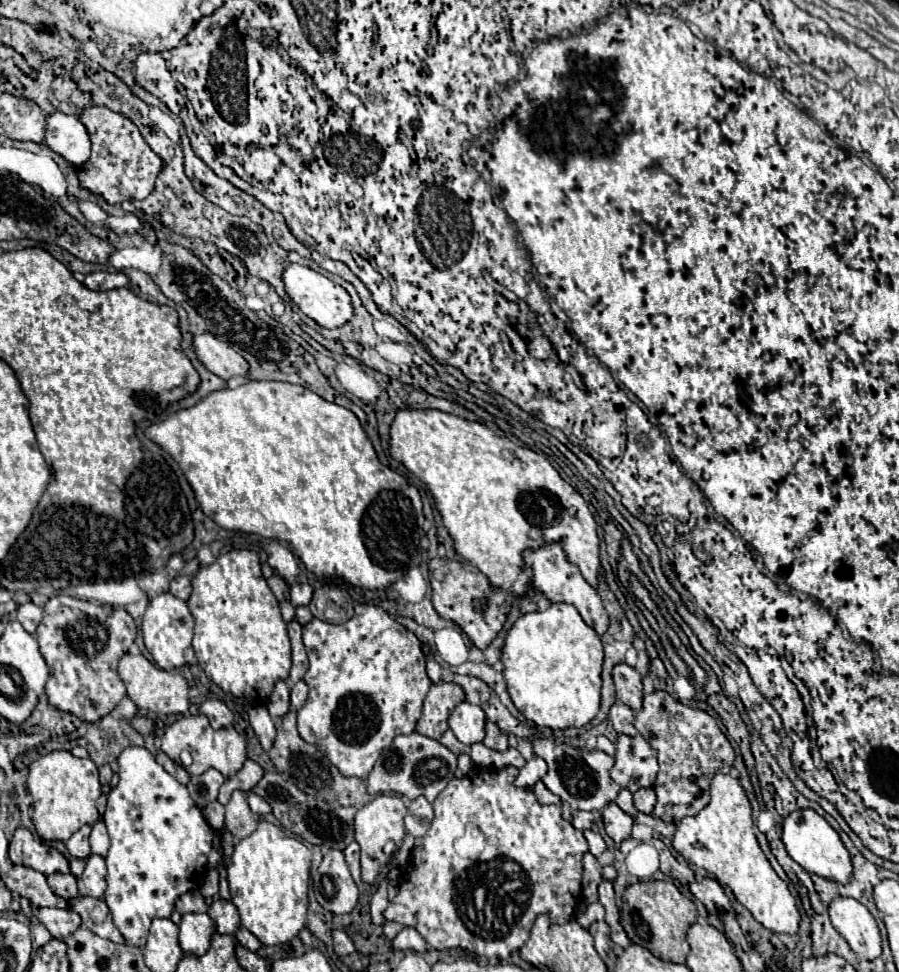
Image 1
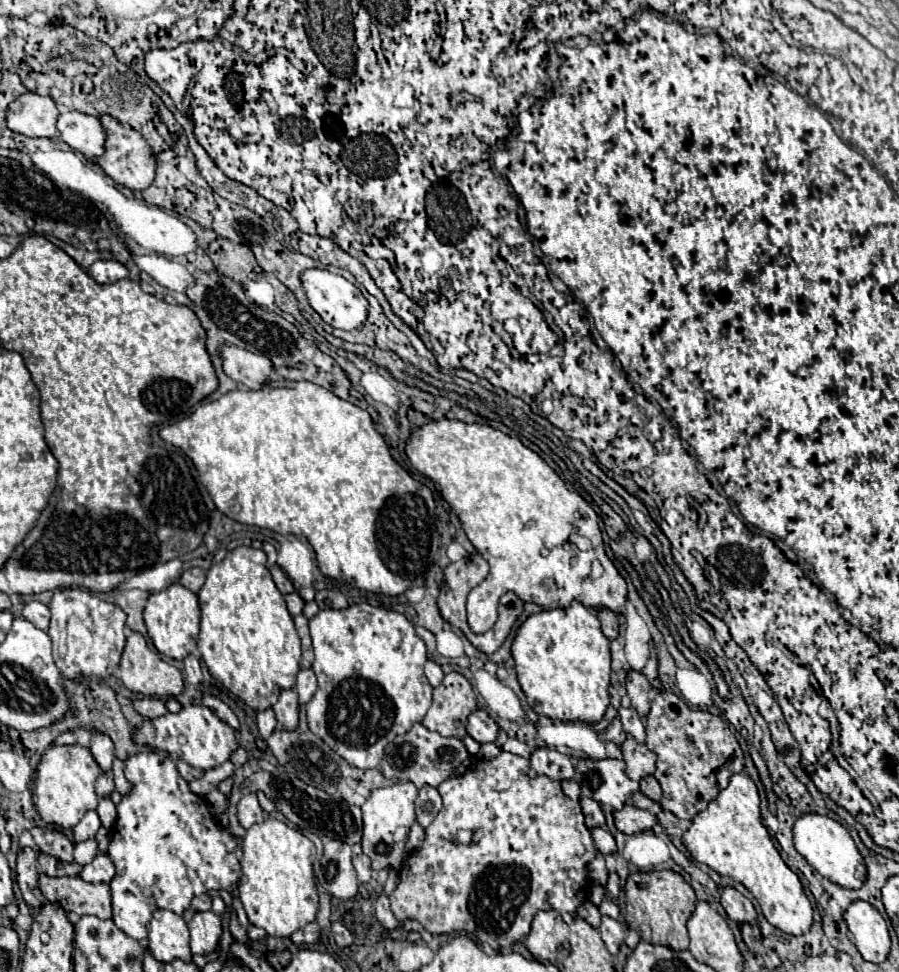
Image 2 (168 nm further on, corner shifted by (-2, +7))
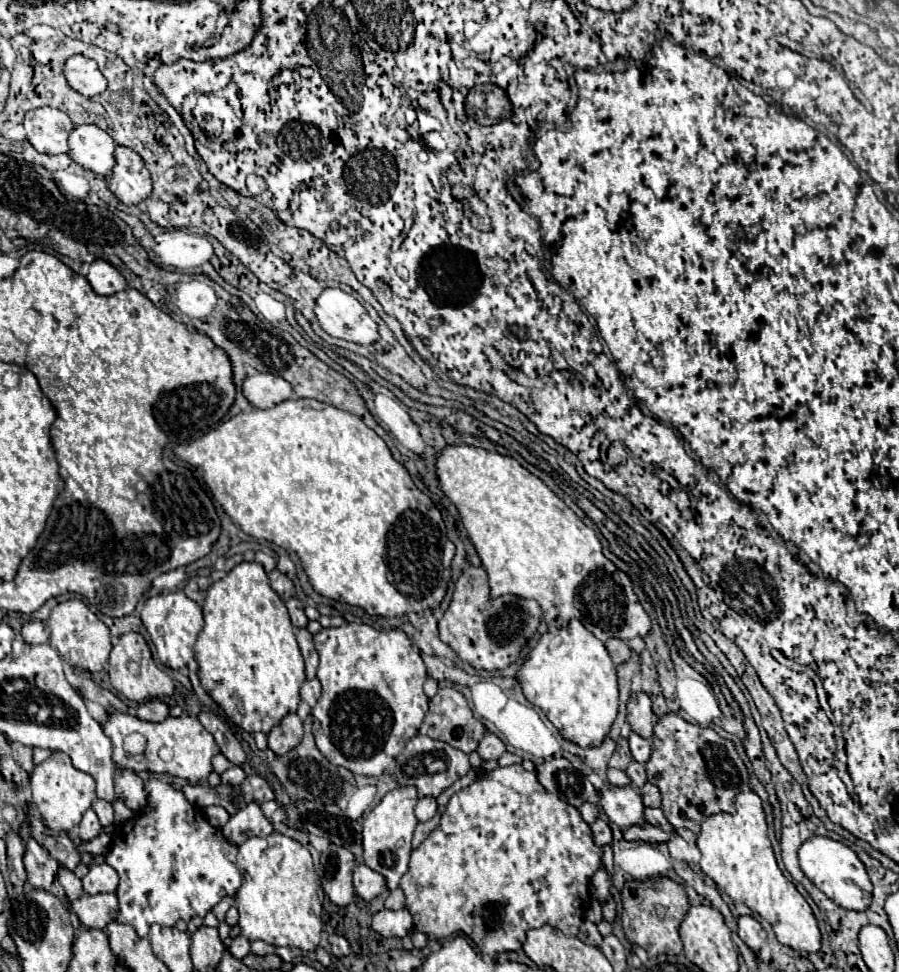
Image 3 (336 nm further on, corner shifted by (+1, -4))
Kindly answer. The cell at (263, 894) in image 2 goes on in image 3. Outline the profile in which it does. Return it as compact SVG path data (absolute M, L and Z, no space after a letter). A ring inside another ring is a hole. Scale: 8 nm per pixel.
M281 833L253 837L239 847L237 869L243 875L243 885L237 891L241 935L249 941L259 939L269 945L315 951L323 933L323 907L317 892L319 878L307 847Z

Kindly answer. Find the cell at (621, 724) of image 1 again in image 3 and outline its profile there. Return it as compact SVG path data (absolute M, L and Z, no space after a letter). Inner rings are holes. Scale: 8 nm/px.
M631 733L629 735L629 747L631 747L635 761L639 761L643 765L649 761L649 757L651 757L651 741L649 739L643 739L637 733Z

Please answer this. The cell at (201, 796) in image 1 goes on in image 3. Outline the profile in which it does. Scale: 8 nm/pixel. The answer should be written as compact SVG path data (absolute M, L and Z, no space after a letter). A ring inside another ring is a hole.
M233 765L225 773L221 773L221 783L223 785L241 785L245 777L247 777L245 771L239 765Z

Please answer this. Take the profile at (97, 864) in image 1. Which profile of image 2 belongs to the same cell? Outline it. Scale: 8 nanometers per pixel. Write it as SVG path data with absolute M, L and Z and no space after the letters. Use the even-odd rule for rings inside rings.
M98 854L80 872L80 878L84 882L92 882L92 884L98 884L98 882L106 882L108 884L112 880L112 876L114 876L114 864L108 858L108 854Z

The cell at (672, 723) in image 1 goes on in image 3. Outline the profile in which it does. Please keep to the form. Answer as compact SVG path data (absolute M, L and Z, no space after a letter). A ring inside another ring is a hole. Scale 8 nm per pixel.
M667 713L665 717L657 721L651 743L653 743L653 755L645 765L647 781L659 787L661 797L663 797L661 809L675 829L685 827L685 829L691 829L693 833L699 833L703 819L707 819L709 815L735 811L735 805L733 805L735 795L743 789L743 785L749 783L749 773L745 769L745 763L739 759L731 741L719 737L713 729L687 723L677 713Z

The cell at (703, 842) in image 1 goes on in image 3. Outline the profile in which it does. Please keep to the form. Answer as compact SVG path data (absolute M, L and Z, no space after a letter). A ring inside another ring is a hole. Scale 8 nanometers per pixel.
M741 791L735 799L735 815L717 813L703 821L697 847L701 851L701 869L735 903L745 903L753 913L771 923L779 943L817 953L821 949L821 931L807 899L777 867L771 841L767 837L767 819L761 799L753 791Z

